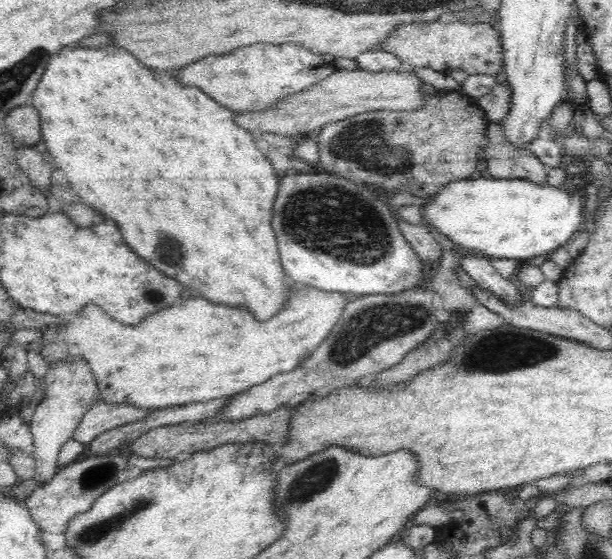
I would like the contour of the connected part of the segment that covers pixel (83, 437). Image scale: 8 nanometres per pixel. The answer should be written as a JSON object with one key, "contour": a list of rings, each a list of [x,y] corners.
{"contour":[[[101,401],[89,408],[89,411],[85,411],[81,423],[77,425],[75,433],[73,433],[73,439],[75,442],[83,444],[91,443],[97,435],[115,429],[115,427],[127,425],[127,423],[141,421],[155,410],[155,408],[145,410],[131,405]]]}

